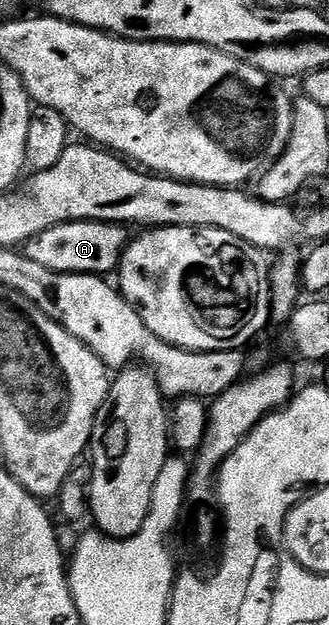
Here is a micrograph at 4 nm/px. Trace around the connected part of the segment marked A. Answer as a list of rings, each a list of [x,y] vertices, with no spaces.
[[[59,222],[25,243],[27,258],[61,274],[97,274],[117,271],[123,250],[128,245],[127,227],[113,222]]]

